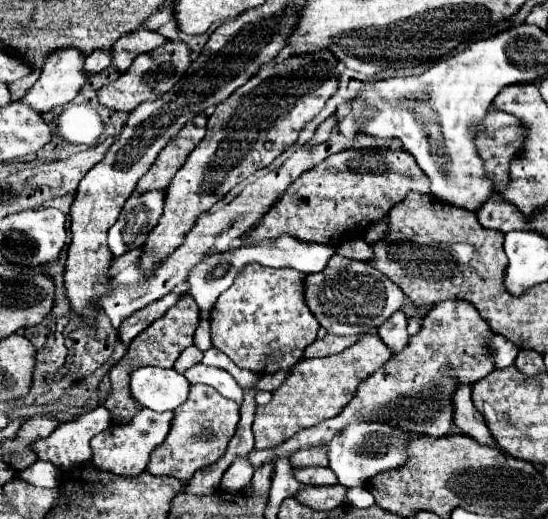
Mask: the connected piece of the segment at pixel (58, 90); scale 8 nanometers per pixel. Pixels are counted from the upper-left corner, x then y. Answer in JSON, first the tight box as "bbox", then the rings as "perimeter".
{"bbox":[19,48,85,114],"perimeter":[[[59,48],[45,60],[41,78],[19,102],[43,114],[71,102],[85,82],[83,54],[77,48]]]}

